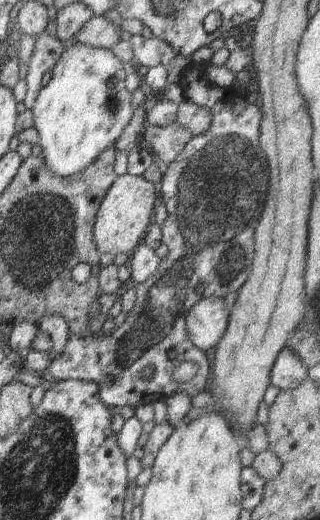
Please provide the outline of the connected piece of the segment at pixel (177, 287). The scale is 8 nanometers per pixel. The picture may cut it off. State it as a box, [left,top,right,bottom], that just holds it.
[46,62,270,416]

